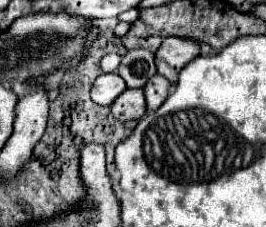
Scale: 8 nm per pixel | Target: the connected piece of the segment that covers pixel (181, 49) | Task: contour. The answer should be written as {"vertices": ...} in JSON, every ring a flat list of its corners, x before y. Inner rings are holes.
{"vertices":[[169,37,163,41,163,45,155,53,155,63,157,63,157,73,167,77,171,83,177,83,179,71,199,57,201,45,197,41,189,41,183,37]]}

